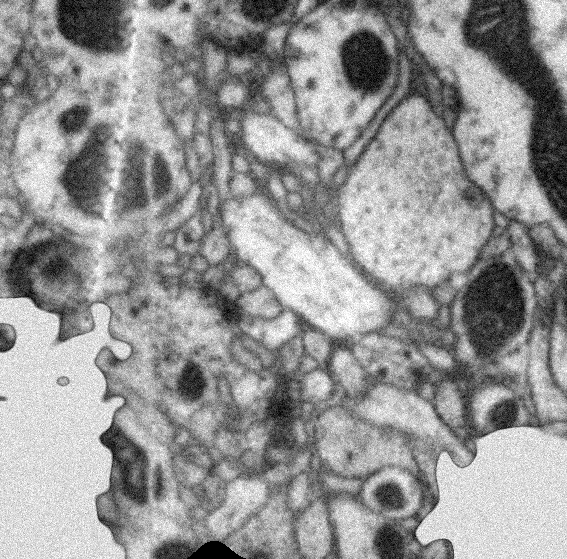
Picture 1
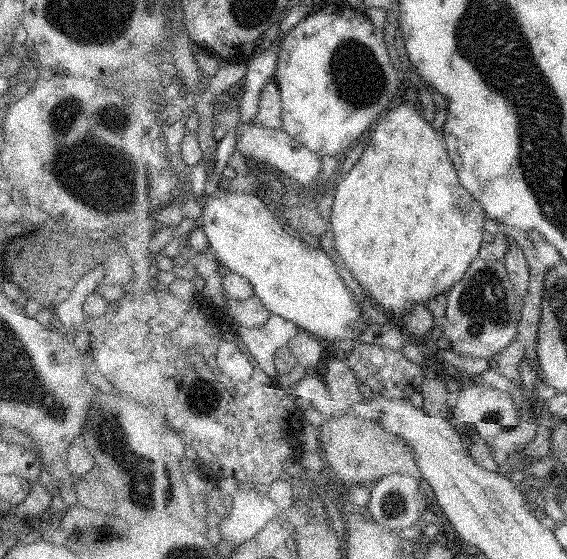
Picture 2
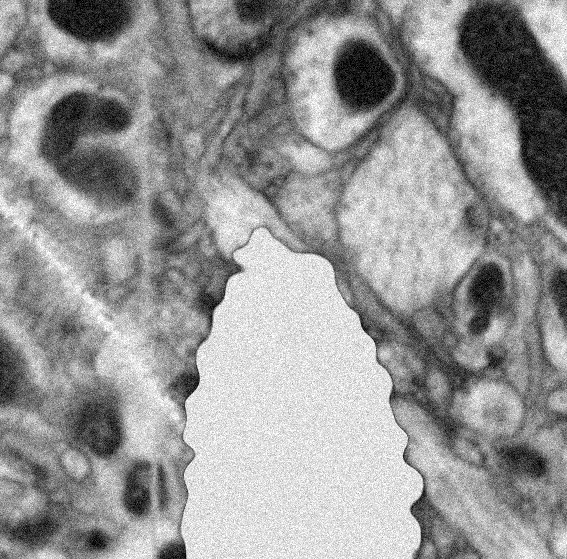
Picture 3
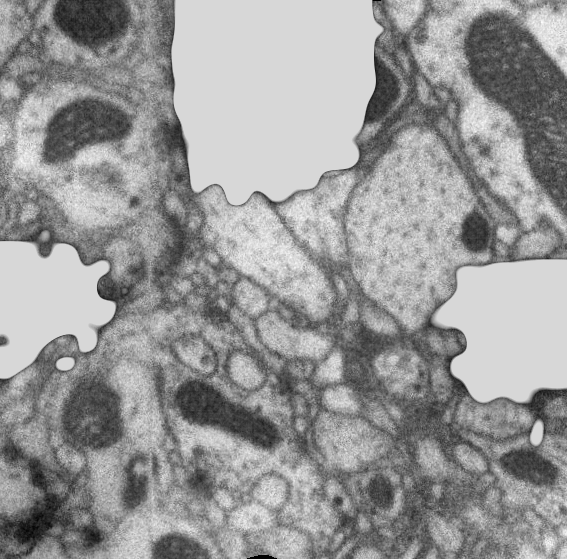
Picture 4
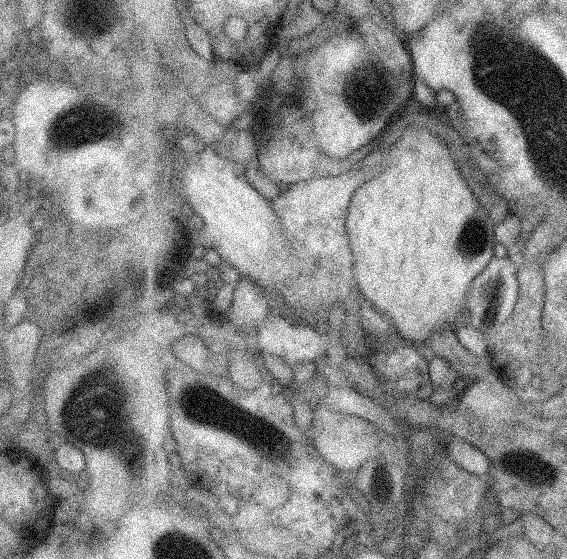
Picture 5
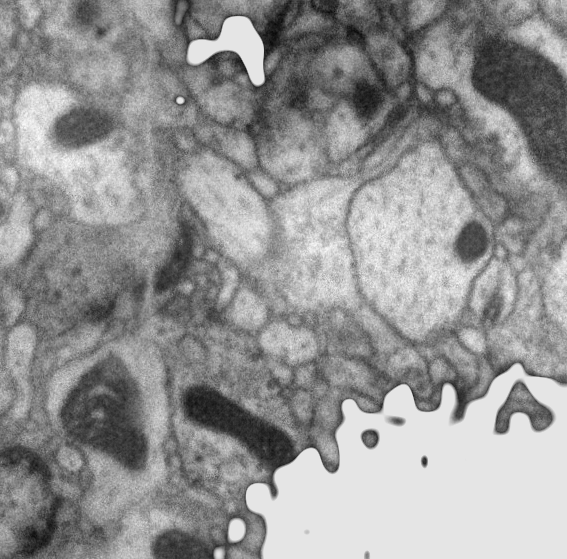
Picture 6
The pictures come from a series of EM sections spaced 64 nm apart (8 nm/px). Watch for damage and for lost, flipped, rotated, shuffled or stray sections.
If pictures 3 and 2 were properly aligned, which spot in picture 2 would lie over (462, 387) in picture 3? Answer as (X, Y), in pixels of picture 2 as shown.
(458, 391)

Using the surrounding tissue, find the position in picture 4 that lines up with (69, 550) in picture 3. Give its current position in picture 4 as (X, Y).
(64, 544)

